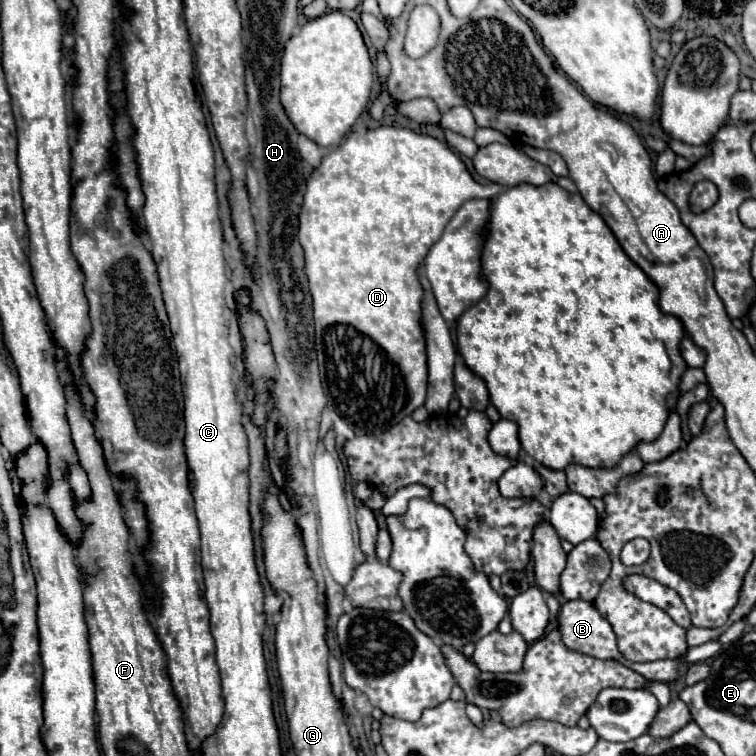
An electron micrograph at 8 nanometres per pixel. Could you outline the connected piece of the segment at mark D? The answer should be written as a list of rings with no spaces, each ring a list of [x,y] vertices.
[[[376,127],[368,129],[364,133],[352,131],[336,149],[332,149],[328,155],[322,157],[320,167],[316,167],[306,183],[306,193],[304,201],[300,207],[298,215],[298,241],[304,249],[304,259],[306,259],[306,277],[308,277],[308,287],[312,293],[312,307],[314,307],[314,325],[316,325],[316,353],[318,353],[318,365],[320,365],[320,377],[324,385],[324,393],[330,401],[330,405],[336,409],[336,413],[350,425],[350,429],[356,435],[378,435],[380,431],[390,429],[396,425],[400,419],[410,415],[414,409],[424,405],[426,399],[426,343],[424,343],[424,331],[420,327],[420,301],[422,301],[422,287],[418,281],[416,267],[424,261],[428,249],[432,243],[436,243],[446,227],[446,223],[452,219],[452,215],[458,211],[458,207],[474,197],[490,199],[498,195],[504,189],[500,183],[492,185],[480,185],[476,183],[466,165],[460,161],[460,157],[448,149],[446,143],[414,133],[412,129],[406,127]]]

